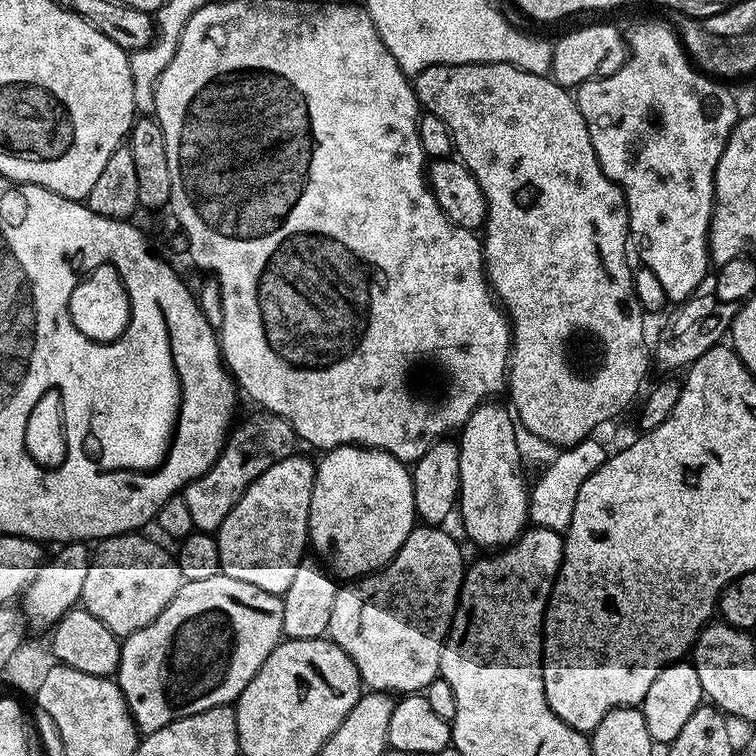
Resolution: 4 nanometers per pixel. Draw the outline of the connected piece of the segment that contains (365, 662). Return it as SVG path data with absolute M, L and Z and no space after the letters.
M417 526L413 528L412 533L406 538L406 542L402 542L398 554L394 554L392 561L384 565L380 571L370 572L367 576L361 576L337 587L327 635L339 648L346 650L346 654L350 654L354 666L358 666L358 674L365 689L389 694L420 694L430 686L430 682L434 682L440 676L440 659L444 649L444 639L448 637L448 630L452 627L452 615L456 613L456 603L460 600L460 587L466 571L466 559L464 560L463 554L460 553L459 542L450 533L443 532L444 530L440 526Z

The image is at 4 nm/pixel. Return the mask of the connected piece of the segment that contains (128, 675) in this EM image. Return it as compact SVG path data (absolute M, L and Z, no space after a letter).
M223 574L215 576L214 578L206 578L203 582L190 582L189 580L185 580L181 583L178 594L174 594L170 606L166 606L166 610L162 610L162 614L158 614L158 618L154 618L154 622L150 622L150 626L142 626L142 630L123 637L120 646L120 661L116 667L114 679L122 690L125 702L128 703L128 709L137 729L141 733L147 734L154 730L162 730L162 726L170 726L170 722L178 722L178 718L186 718L190 714L198 714L202 710L222 708L231 705L240 697L242 690L246 690L250 678L254 678L254 674L258 674L262 662L266 662L270 650L274 650L281 639L281 597L270 594L266 590L261 590L259 586L253 586L251 582L238 582L238 578L230 578Z

